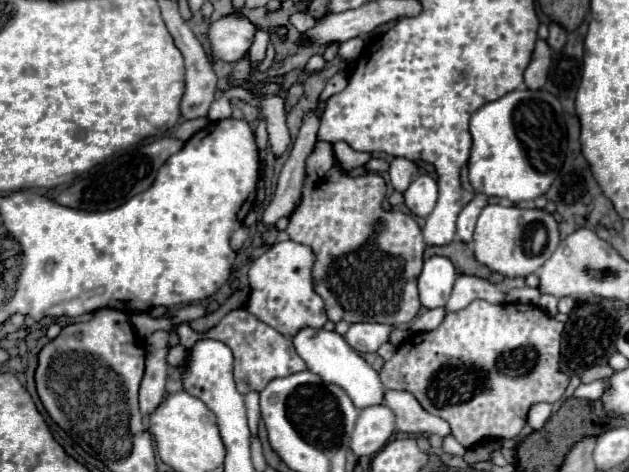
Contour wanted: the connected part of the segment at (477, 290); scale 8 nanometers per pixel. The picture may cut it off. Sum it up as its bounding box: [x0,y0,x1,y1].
[444,274,504,312]

